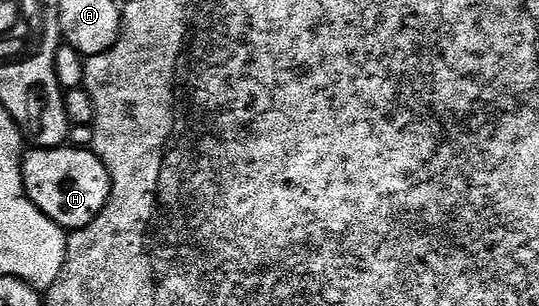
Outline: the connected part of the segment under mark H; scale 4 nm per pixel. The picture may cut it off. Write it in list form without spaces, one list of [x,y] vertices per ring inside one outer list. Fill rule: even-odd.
[[[64,144],[52,150],[31,148],[24,153],[23,187],[37,209],[64,231],[74,232],[85,228],[103,211],[111,195],[111,177],[94,150]]]

